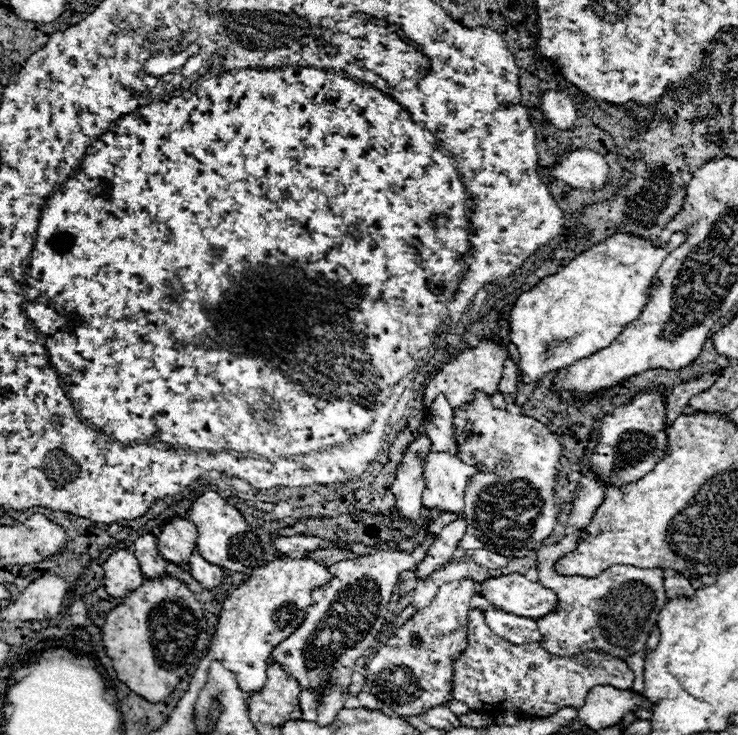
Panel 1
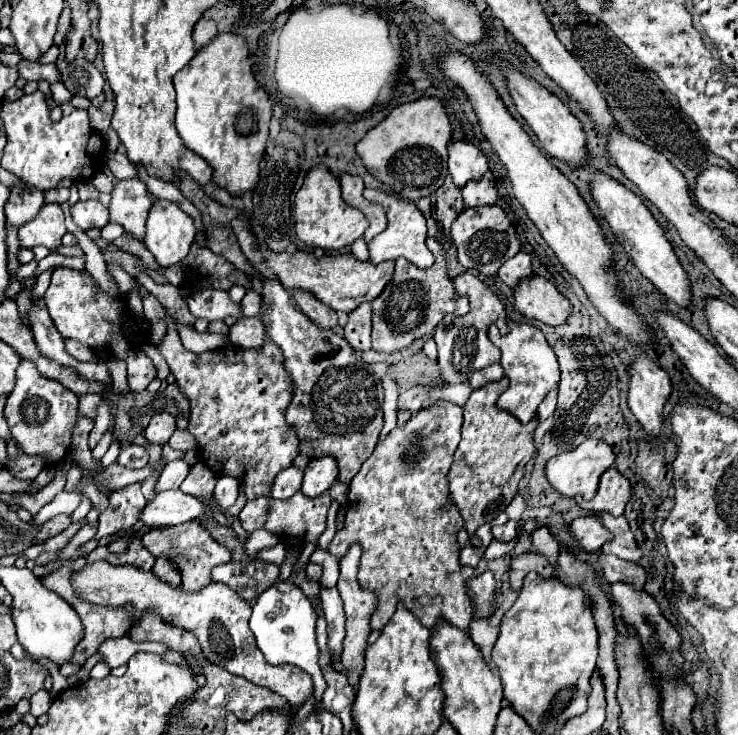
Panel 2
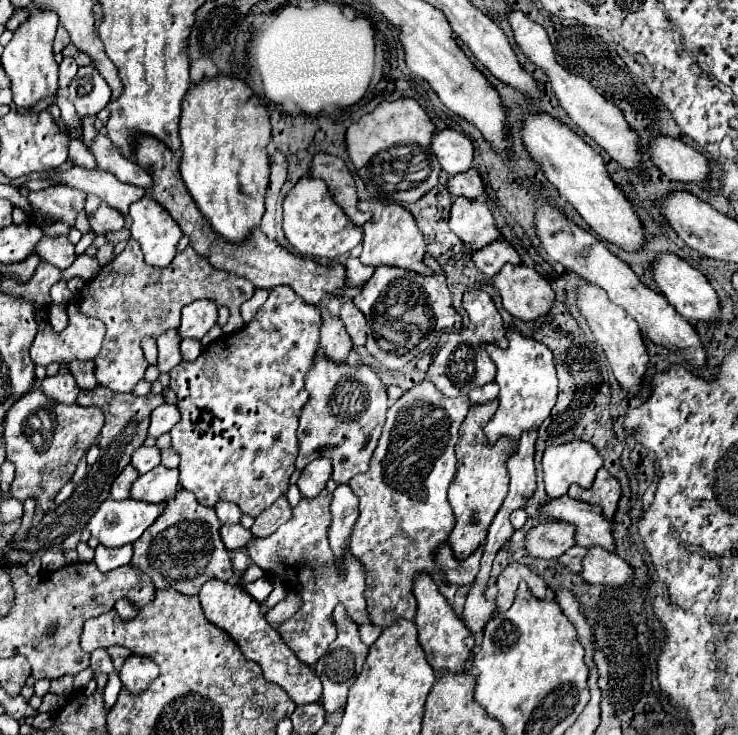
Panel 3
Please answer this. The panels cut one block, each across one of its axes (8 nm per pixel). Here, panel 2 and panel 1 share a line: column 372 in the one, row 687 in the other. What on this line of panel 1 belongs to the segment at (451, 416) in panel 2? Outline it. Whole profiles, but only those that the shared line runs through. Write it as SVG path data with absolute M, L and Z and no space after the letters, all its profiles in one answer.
M474 608L474 614L470 610L470 622L466 628L468 646L454 660L452 694L454 700L466 704L472 710L508 710L514 714L522 712L526 716L548 718L566 706L580 708L588 690L594 686L604 684L618 690L628 690L634 682L634 672L626 666L626 662L602 650L588 650L584 654L562 658L546 652L540 642L512 644L488 628L484 614L478 608Z

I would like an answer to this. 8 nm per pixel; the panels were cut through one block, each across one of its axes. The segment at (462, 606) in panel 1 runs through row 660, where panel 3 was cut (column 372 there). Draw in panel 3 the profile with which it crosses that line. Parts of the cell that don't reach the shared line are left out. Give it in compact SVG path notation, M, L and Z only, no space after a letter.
M316 354L312 370L306 374L306 390L310 392L310 398L304 404L302 414L300 414L300 426L298 426L300 452L296 458L296 468L302 472L308 462L312 462L320 456L326 456L332 460L332 466L334 466L332 480L336 484L348 484L352 476L368 470L370 456L382 434L382 426L386 420L386 410L388 410L386 386L382 384L378 374L372 372L370 366L332 364L330 360L324 360L324 354Z

